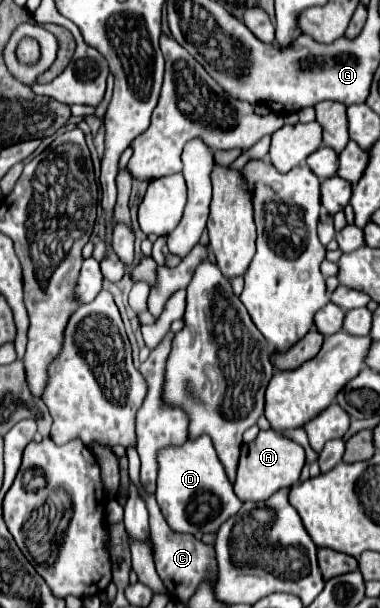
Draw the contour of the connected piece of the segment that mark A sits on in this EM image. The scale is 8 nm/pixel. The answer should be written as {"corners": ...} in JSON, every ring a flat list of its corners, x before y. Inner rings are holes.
{"corners":[[268,430,260,432,254,442,244,444,241,449,240,464,238,464,238,478,234,484,234,492,242,502,260,502,270,498,274,492,282,488,290,488,298,482,300,470,304,466,304,448,290,438]]}

